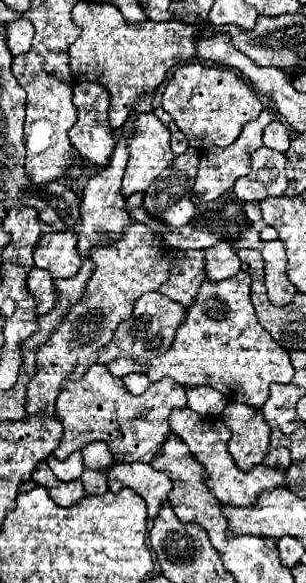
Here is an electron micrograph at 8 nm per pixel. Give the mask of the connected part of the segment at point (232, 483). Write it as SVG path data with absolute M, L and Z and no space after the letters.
M176 408L168 416L168 424L170 424L172 432L190 448L192 456L204 466L204 470L206 470L204 484L222 504L242 508L242 506L252 504L252 500L256 500L256 496L260 492L264 492L268 488L284 486L284 472L276 472L274 468L266 468L262 464L256 466L248 474L240 472L240 468L236 466L236 462L232 460L232 456L228 454L228 448L226 448L226 444L232 436L232 430L228 426L224 426L224 420L220 416L202 416L190 408Z

